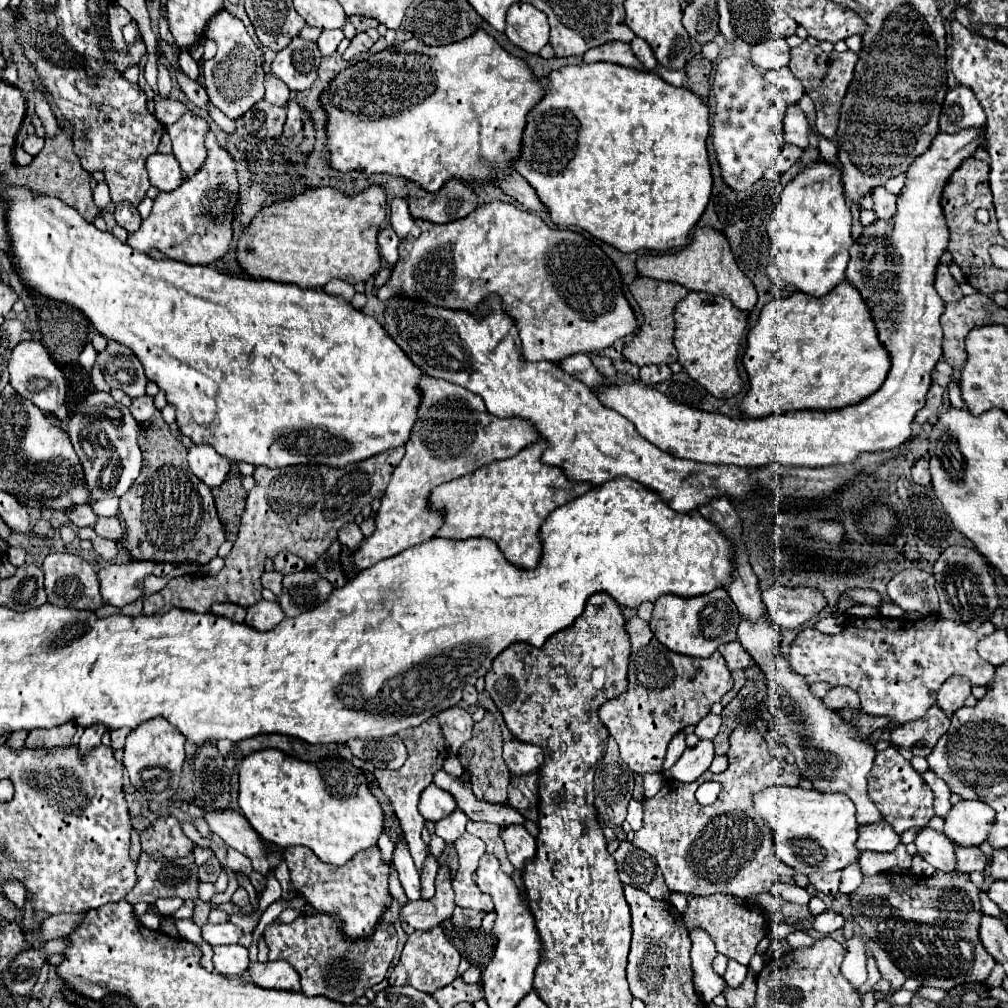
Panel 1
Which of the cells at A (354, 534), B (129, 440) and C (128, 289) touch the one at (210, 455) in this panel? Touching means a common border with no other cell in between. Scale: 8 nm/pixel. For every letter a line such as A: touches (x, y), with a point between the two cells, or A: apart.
A: apart
B: apart
C: touches (215, 451)

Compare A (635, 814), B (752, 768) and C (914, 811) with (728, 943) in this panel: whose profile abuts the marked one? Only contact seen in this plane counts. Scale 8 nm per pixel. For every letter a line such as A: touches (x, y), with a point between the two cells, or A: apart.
A: apart
B: touches (716, 893)
C: apart

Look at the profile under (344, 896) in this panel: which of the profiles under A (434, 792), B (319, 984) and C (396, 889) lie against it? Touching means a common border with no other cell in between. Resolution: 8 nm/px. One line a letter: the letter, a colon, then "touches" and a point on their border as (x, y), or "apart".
A: apart
B: touches (343, 930)
C: touches (388, 882)

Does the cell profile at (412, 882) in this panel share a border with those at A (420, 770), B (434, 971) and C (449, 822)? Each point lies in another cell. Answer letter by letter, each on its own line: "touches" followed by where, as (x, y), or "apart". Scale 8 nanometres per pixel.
A: touches (410, 853)
B: apart
C: apart

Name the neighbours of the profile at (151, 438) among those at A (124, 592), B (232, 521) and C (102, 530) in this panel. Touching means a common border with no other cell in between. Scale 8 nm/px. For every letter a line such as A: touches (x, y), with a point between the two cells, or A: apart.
A: touches (153, 561)
B: touches (217, 514)
C: touches (123, 527)

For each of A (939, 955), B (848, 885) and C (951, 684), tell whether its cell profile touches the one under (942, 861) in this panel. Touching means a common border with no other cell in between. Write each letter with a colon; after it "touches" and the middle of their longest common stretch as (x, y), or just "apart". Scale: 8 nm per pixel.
A: touches (946, 872)
B: apart
C: apart

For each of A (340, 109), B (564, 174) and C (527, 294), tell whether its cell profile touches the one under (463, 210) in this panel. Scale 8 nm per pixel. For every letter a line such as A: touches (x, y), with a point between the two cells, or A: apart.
A: touches (443, 185)
B: apart
C: touches (448, 221)

